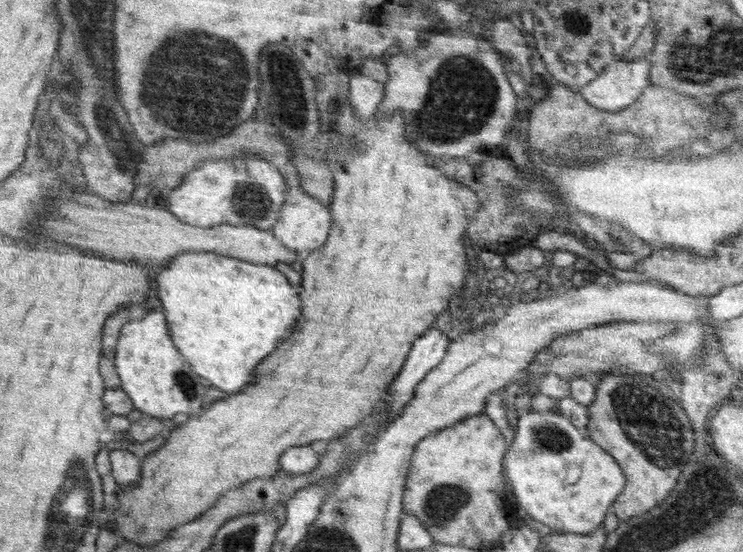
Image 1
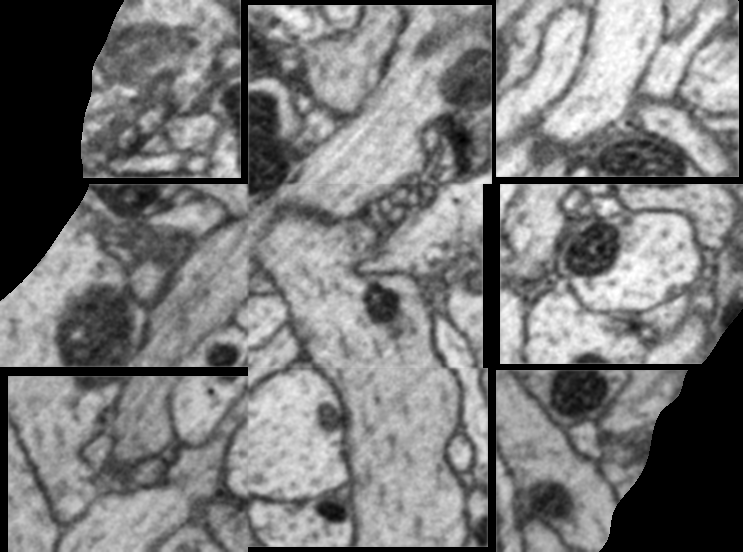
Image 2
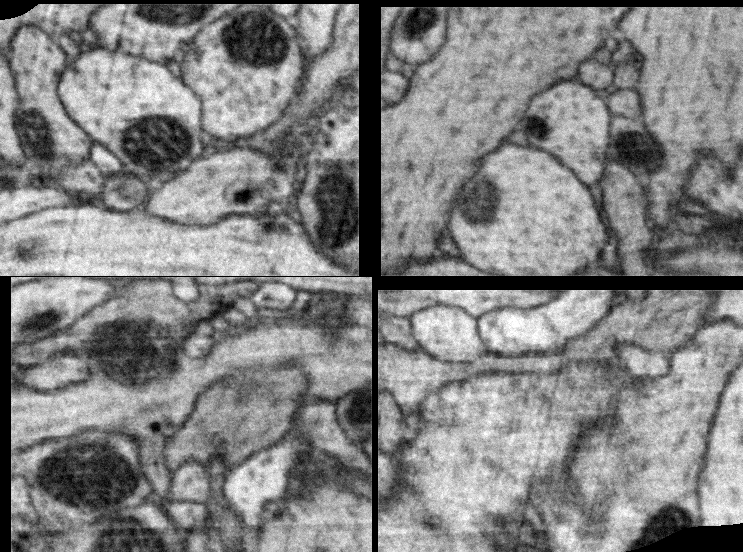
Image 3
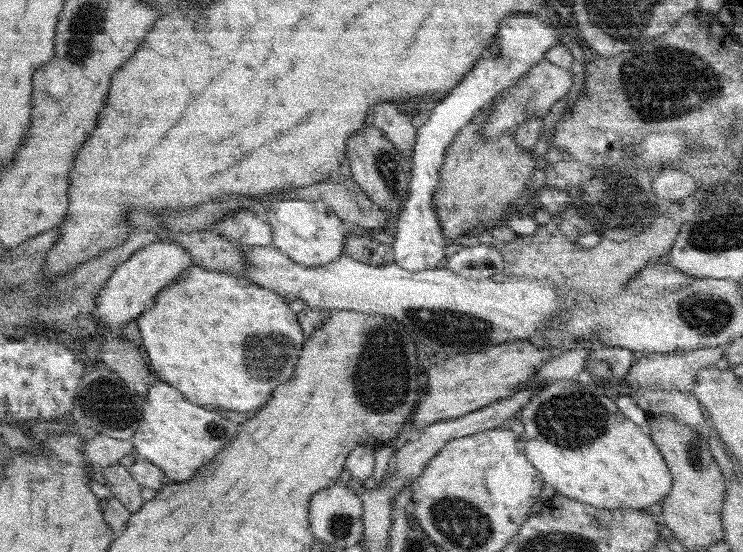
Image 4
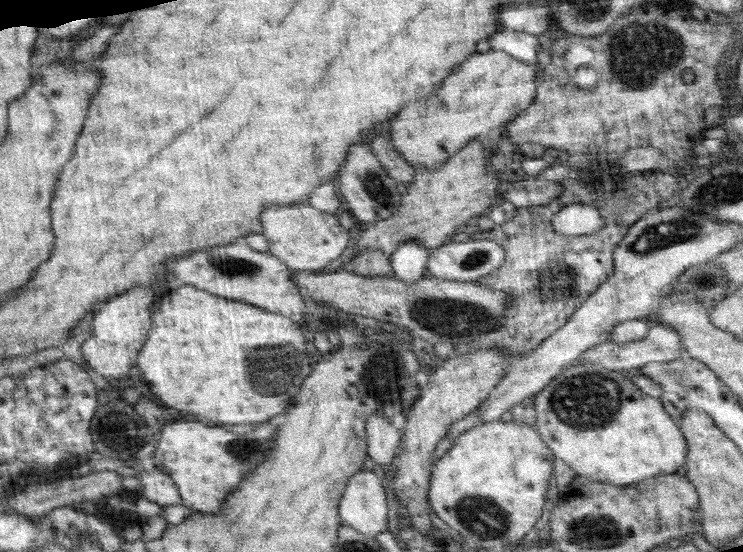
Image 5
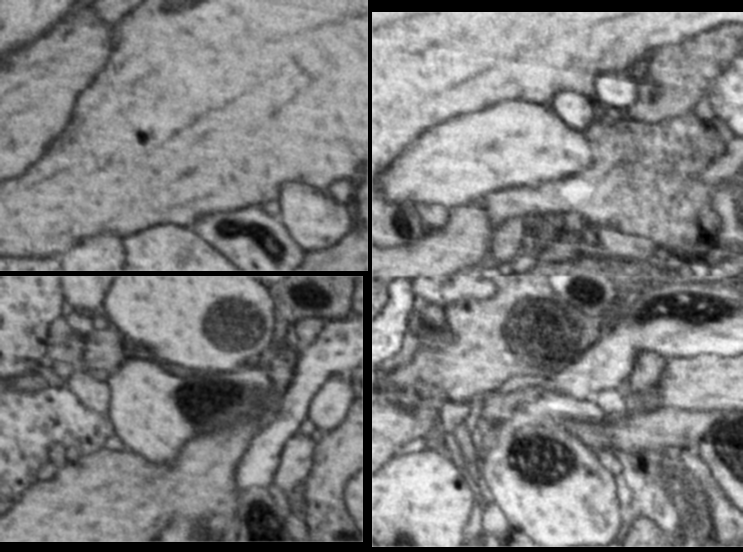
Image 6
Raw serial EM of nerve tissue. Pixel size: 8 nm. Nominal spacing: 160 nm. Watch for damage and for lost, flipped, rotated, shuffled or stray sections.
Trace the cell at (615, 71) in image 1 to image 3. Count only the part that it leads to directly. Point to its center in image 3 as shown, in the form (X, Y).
(189, 482)

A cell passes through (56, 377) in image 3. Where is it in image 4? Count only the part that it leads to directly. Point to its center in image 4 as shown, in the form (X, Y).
(670, 183)

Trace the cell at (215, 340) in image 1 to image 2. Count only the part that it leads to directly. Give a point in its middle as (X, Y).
(282, 439)

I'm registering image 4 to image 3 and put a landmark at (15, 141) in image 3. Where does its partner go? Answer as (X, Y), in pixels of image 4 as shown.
(713, 420)

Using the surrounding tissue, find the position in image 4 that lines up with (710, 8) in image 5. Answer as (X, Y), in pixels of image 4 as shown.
(737, 46)

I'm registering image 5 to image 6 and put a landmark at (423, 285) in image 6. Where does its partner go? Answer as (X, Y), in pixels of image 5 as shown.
(426, 274)

